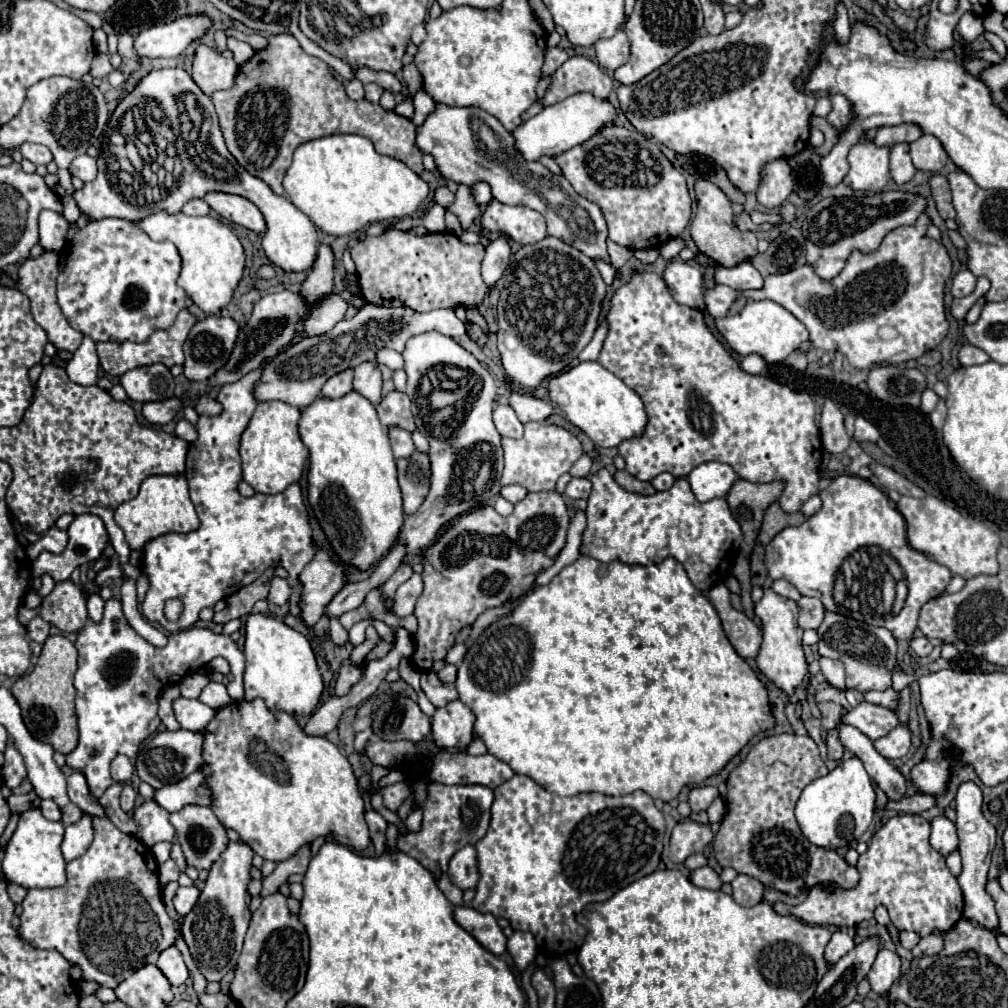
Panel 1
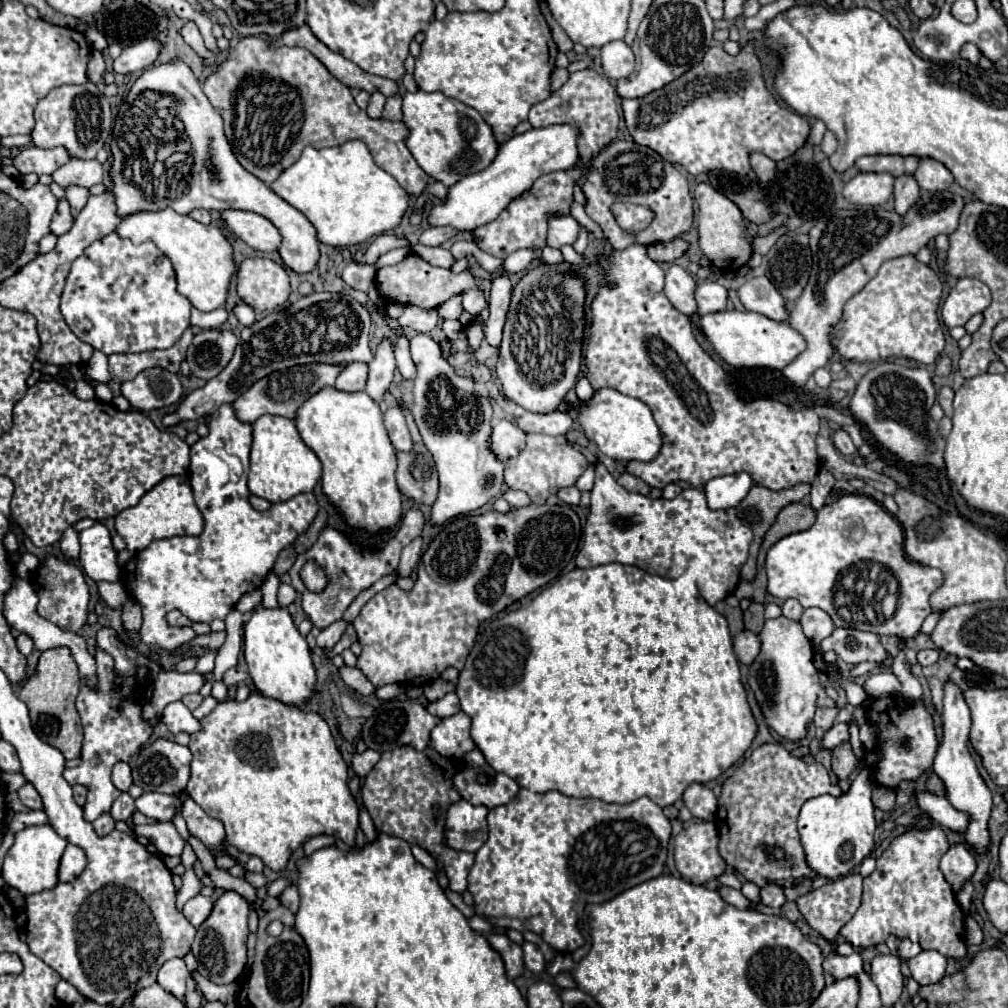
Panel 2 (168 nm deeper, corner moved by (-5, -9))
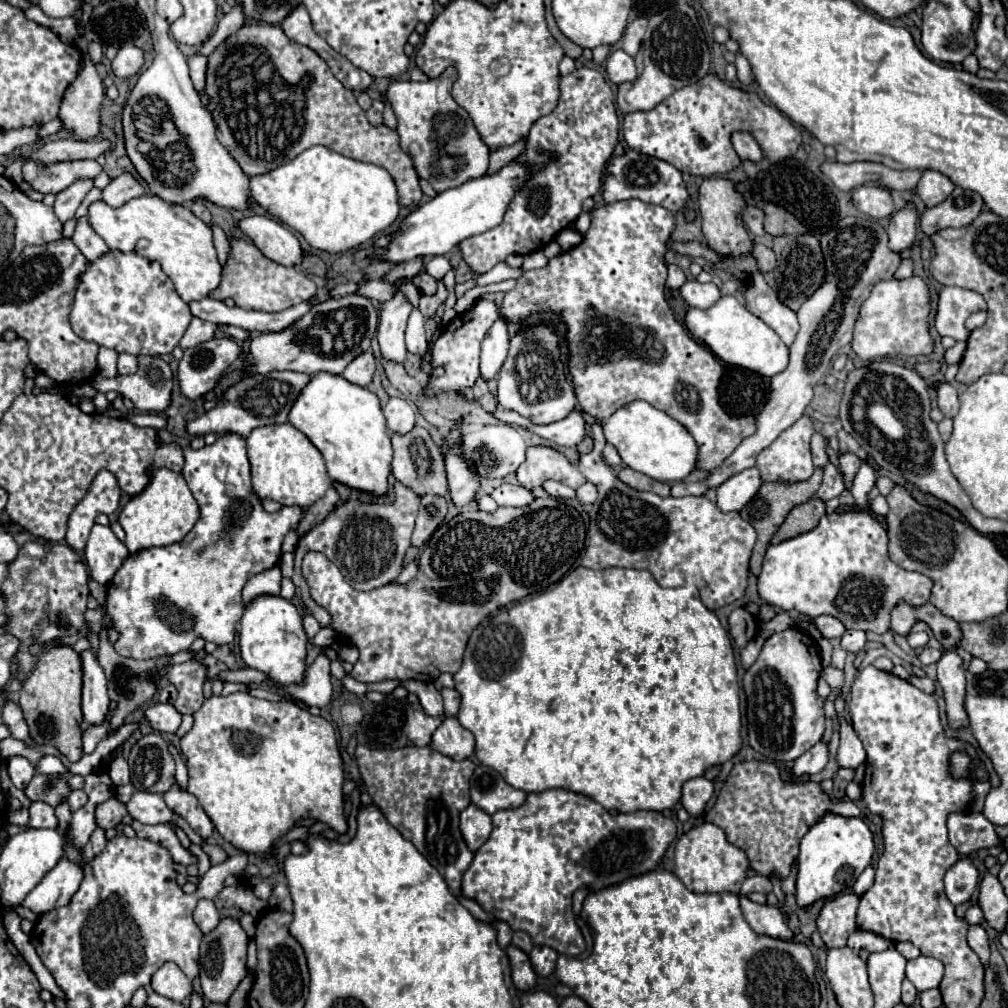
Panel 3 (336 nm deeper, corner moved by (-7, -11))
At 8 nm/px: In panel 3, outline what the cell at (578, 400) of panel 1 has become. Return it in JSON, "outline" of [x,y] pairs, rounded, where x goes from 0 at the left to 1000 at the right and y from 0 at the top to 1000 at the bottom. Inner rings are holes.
{"outline":[[[628,398],[612,406],[598,420],[598,430],[602,439],[614,447],[622,463],[652,477],[672,477],[682,473],[689,465],[691,441],[684,428],[642,398]]]}

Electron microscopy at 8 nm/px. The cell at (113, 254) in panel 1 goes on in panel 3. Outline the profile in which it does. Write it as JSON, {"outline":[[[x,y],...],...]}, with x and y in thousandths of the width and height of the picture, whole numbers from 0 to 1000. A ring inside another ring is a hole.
{"outline":[[[142,239],[134,243],[134,249],[122,251],[122,249],[108,247],[106,253],[102,253],[102,257],[94,257],[94,261],[88,261],[86,269],[78,275],[78,281],[76,281],[74,299],[68,313],[70,324],[80,336],[86,336],[100,344],[114,346],[116,350],[164,352],[178,342],[191,313],[188,303],[174,291],[170,277],[162,271],[158,261],[138,253],[136,247],[142,247]]]}

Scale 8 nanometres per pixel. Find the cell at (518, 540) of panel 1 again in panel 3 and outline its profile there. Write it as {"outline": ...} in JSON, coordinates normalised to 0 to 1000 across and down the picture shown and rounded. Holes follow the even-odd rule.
{"outline":[[[543,493],[543,495],[531,495],[527,501],[523,503],[517,503],[517,505],[511,505],[511,503],[495,503],[493,507],[489,509],[481,509],[481,507],[465,507],[465,509],[457,509],[453,511],[451,515],[447,515],[445,519],[438,521],[430,533],[426,535],[422,547],[418,549],[416,553],[416,568],[410,576],[406,576],[404,580],[396,580],[396,578],[386,578],[386,580],[380,580],[376,584],[370,584],[370,586],[352,586],[338,570],[338,566],[320,551],[320,549],[313,549],[313,547],[307,547],[303,553],[301,553],[301,574],[305,576],[307,584],[309,584],[309,592],[318,600],[322,602],[326,608],[328,608],[328,622],[342,630],[350,640],[354,640],[356,644],[356,656],[350,660],[350,666],[348,666],[348,672],[354,674],[354,676],[360,676],[360,678],[372,678],[372,676],[384,676],[384,674],[394,674],[394,676],[406,676],[406,674],[414,674],[414,676],[422,676],[422,678],[428,678],[432,676],[438,668],[451,668],[455,666],[455,662],[459,660],[459,650],[461,650],[461,642],[463,642],[463,634],[467,630],[467,626],[479,616],[479,612],[483,612],[487,606],[493,606],[495,602],[501,602],[509,596],[515,596],[523,590],[531,590],[531,588],[537,588],[541,586],[543,582],[551,580],[553,576],[557,576],[557,572],[570,563],[576,547],[578,547],[578,541],[580,541],[580,521],[578,521],[578,515],[576,511],[566,503],[563,501],[561,497],[557,495],[551,495],[551,493]]]}

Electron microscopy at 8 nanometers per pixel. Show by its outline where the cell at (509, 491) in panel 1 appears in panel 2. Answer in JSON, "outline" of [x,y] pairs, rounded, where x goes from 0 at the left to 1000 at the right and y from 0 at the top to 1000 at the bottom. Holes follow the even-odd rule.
{"outline":[[[503,485],[503,487],[499,489],[499,493],[501,493],[501,497],[503,497],[507,503],[521,503],[521,501],[527,499],[527,495],[525,495],[523,489],[511,487],[511,485]]]}

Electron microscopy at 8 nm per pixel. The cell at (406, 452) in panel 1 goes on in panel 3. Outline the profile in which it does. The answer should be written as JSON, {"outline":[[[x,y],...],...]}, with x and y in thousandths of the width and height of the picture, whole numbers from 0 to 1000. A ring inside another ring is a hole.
{"outline":[[[388,394],[380,406],[380,412],[384,416],[384,426],[394,432],[404,432],[412,422],[410,404],[398,394]]]}

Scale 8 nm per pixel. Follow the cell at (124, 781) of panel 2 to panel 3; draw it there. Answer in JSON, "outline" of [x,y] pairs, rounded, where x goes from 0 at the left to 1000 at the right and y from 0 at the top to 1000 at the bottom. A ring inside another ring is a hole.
{"outline":[[[116,751],[110,759],[108,759],[108,769],[110,775],[118,781],[118,779],[126,779],[128,777],[128,759],[122,751]]]}

